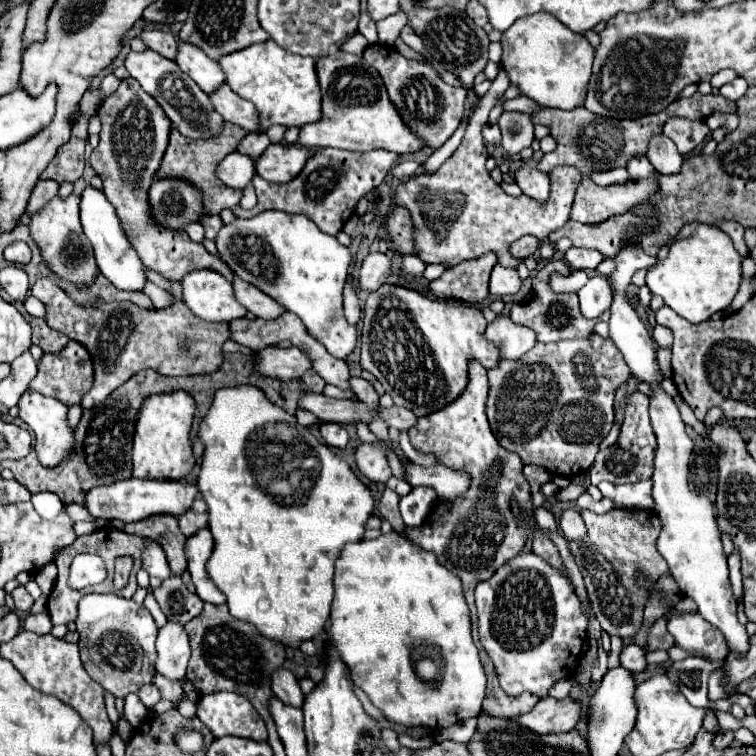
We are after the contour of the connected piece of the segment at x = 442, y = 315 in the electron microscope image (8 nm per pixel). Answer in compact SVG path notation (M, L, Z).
M382 284L382 288L368 294L364 306L360 366L376 376L396 406L410 408L416 416L426 416L450 404L464 390L468 382L468 360L476 358L484 368L492 368L500 362L498 348L484 338L486 324L488 322L476 306L444 298L426 298L418 290Z

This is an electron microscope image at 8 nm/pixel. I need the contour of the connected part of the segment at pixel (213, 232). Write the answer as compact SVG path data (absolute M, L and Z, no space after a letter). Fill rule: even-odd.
M202 216L200 224L206 228L206 238L216 240L216 236L218 236L218 232L220 232L220 228L222 228L224 222L222 222L220 216Z

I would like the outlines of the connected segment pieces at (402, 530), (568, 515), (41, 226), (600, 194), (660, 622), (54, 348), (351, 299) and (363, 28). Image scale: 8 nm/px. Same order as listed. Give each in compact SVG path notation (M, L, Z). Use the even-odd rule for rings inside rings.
M386 488L380 502L378 502L378 510L390 522L394 532L398 532L402 538L408 538L406 536L406 524L404 524L404 520L400 516L400 510L398 510L398 500L400 500L398 494L394 494L390 488Z
M568 508L562 512L560 516L560 528L566 536L568 542L576 542L576 540L582 540L586 536L586 526L584 526L584 520L580 516L578 510L574 508Z
M68 196L66 200L52 198L50 204L46 204L46 208L42 208L34 216L30 216L30 232L32 232L32 238L36 240L36 244L40 246L46 264L50 264L50 268L58 276L62 276L64 280L76 282L76 284L88 284L94 280L98 266L94 262L92 246L80 226L78 202L80 202L78 196Z
M654 172L646 180L632 180L632 182L626 182L626 184L614 184L614 186L598 186L586 176L582 180L582 184L578 186L570 218L576 220L576 222L582 222L582 224L602 224L608 218L622 214L622 212L628 212L628 208L634 208L634 206L642 204L644 200L652 198L654 194L658 194L658 178L660 178L660 174Z
M658 618L650 630L650 636L648 636L648 650L668 650L670 646L674 646L674 640L672 636L668 634L666 630L666 620L664 618Z
M24 312L24 316L28 318L28 322L32 326L32 342L38 344L40 348L44 348L44 352L58 352L66 346L68 336L50 328L42 318L34 318L28 312Z
M348 276L348 282L344 286L344 316L350 320L350 324L358 324L360 320L360 302L356 296L356 286L354 286L354 276Z
M364 12L360 16L360 24L358 24L358 32L366 36L368 44L378 44L378 34L376 34L376 24L370 20L370 16Z

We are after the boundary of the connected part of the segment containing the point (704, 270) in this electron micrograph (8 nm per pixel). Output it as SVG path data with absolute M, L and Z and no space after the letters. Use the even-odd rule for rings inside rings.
M684 224L676 240L662 246L656 264L646 272L646 286L660 296L678 316L692 324L708 320L734 300L742 282L742 256L736 252L730 236L714 224Z

